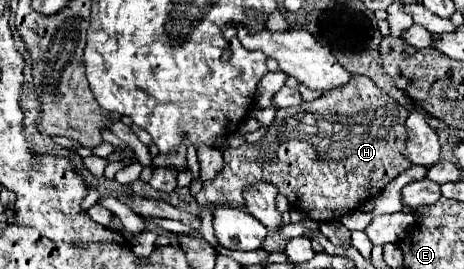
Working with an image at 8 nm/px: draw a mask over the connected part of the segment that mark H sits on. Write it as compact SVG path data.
M353 76L345 86L333 88L313 102L303 102L291 108L279 108L269 132L255 144L241 144L237 148L227 148L223 152L225 166L213 182L205 182L203 190L197 194L201 206L231 206L245 208L243 192L257 182L269 182L277 186L279 194L289 200L291 210L299 210L303 216L315 222L341 220L343 216L355 212L363 202L373 200L397 174L411 168L405 160L407 128L405 120L409 110L385 94L365 76Z

